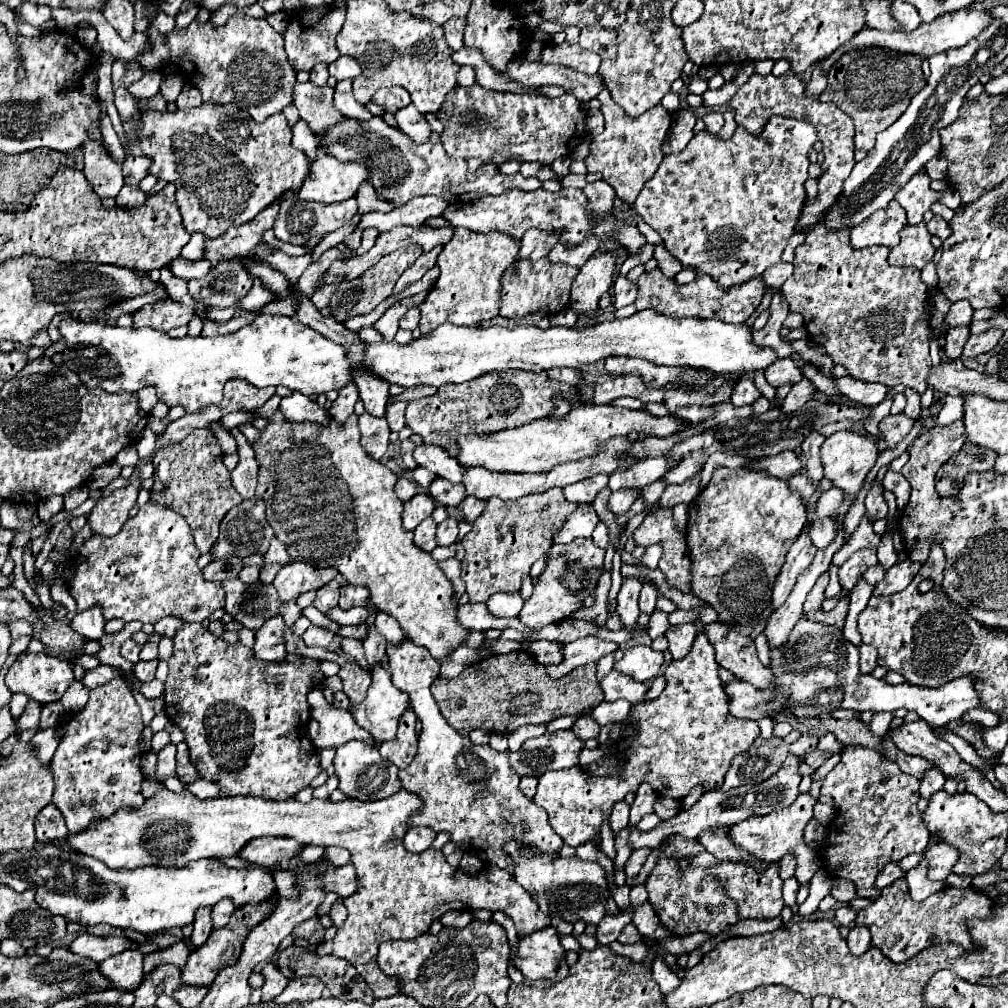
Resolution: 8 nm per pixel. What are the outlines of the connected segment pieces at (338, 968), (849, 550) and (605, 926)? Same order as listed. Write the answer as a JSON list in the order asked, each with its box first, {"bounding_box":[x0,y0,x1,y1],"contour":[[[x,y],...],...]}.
[{"bounding_box":[275,945,375,1003],"contour":[[[291,945],[291,947],[287,947],[287,949],[281,953],[281,957],[279,957],[279,961],[277,961],[275,965],[277,965],[277,967],[281,969],[281,973],[283,973],[285,977],[289,977],[289,979],[303,977],[303,975],[315,975],[315,977],[319,977],[319,979],[325,983],[325,987],[331,991],[331,995],[337,997],[337,999],[341,999],[341,1001],[353,1001],[353,999],[363,1001],[363,1003],[375,1001],[375,997],[373,997],[369,985],[365,983],[365,979],[363,979],[363,977],[357,973],[357,969],[351,967],[349,961],[345,961],[345,959],[333,957],[333,955],[317,955],[317,953],[307,951],[307,949],[299,951],[299,947]]]},{"bounding_box":[832,519,881,566],"contour":[[[861,519],[861,525],[859,525],[857,531],[853,533],[853,537],[851,537],[851,539],[849,539],[849,541],[845,543],[837,553],[835,553],[832,563],[841,566],[854,552],[860,549],[877,549],[879,541],[881,541],[881,537],[873,533],[871,523],[867,523],[865,519]]]},{"bounding_box":[597,905,635,945],"contour":[[[629,905],[627,909],[621,909],[617,915],[607,915],[607,917],[599,923],[597,941],[603,943],[603,945],[617,941],[621,929],[633,921],[633,911],[635,911],[635,909],[631,909],[631,905]]]}]

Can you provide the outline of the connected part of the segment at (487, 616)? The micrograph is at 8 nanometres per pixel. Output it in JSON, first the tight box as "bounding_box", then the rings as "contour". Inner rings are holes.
{"bounding_box":[457,603,503,631],"contour":[[[467,603],[467,605],[459,605],[457,607],[457,621],[465,627],[465,629],[475,629],[475,631],[485,631],[485,629],[499,629],[503,619],[493,617],[485,603]]]}

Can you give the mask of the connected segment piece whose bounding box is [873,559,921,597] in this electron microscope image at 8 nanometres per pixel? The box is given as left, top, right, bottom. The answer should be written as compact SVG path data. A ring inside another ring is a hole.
M905 559L903 563L899 563L899 565L893 565L893 567L885 573L883 581L875 585L873 595L881 597L881 595L899 593L901 589L905 589L905 587L911 583L911 579L913 579L913 575L919 571L919 567L921 567L921 565L911 565L911 561L907 561L907 559Z

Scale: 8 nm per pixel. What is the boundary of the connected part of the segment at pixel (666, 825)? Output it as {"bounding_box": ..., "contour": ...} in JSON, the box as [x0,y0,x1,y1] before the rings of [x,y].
{"bounding_box":[629,755,801,849],"contour":[[[789,755],[785,759],[785,763],[781,765],[781,769],[773,777],[763,781],[763,783],[757,783],[757,785],[739,785],[739,787],[733,787],[729,791],[703,793],[701,799],[691,809],[679,811],[669,821],[661,821],[655,829],[651,829],[651,831],[631,831],[629,833],[631,849],[639,849],[639,847],[651,847],[653,849],[653,847],[657,847],[671,833],[679,833],[685,839],[697,839],[697,835],[701,831],[705,831],[705,829],[727,827],[727,825],[745,821],[745,819],[749,819],[753,815],[769,815],[769,813],[773,813],[777,809],[789,807],[797,799],[797,795],[799,795],[799,783],[801,783],[801,775],[797,773],[797,763],[799,761],[801,761],[799,757]]]}

